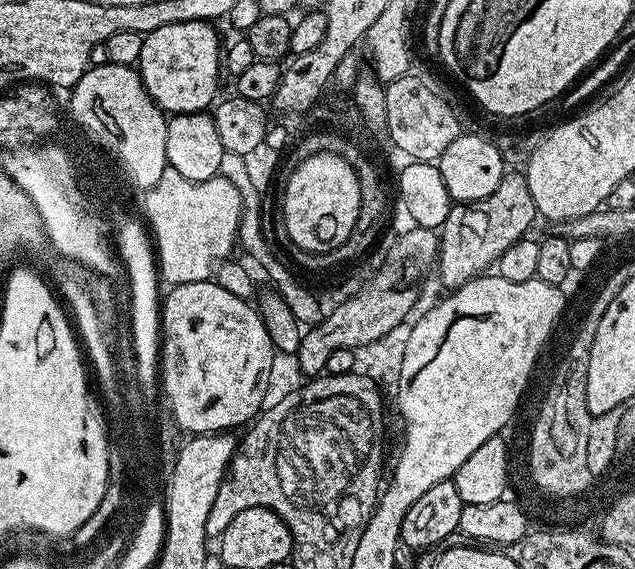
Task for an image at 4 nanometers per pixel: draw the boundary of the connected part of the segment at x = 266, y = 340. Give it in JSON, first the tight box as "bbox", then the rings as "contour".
{"bbox":[161,279,277,435],"contour":[[[215,279],[177,285],[170,292],[171,294],[168,297],[166,294],[161,301],[161,385],[165,390],[165,401],[167,397],[168,403],[171,404],[171,413],[175,416],[174,424],[191,435],[235,431],[238,425],[246,426],[264,408],[263,396],[271,385],[271,372],[275,369],[275,358],[277,358],[275,345],[270,339],[270,333],[266,330],[258,308],[238,298],[237,295],[230,294]]]}

